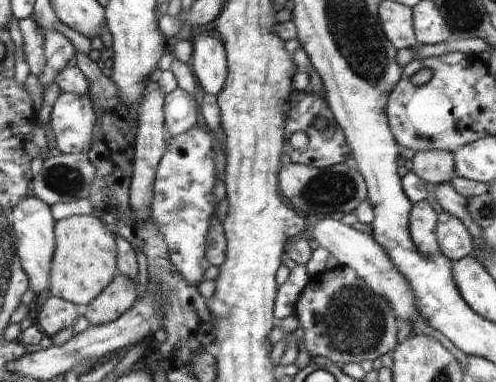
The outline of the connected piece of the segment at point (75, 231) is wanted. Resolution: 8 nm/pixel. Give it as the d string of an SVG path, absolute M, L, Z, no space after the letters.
M73 215L57 221L54 235L56 247L49 271L49 293L85 307L111 283L117 272L115 236L93 215Z

